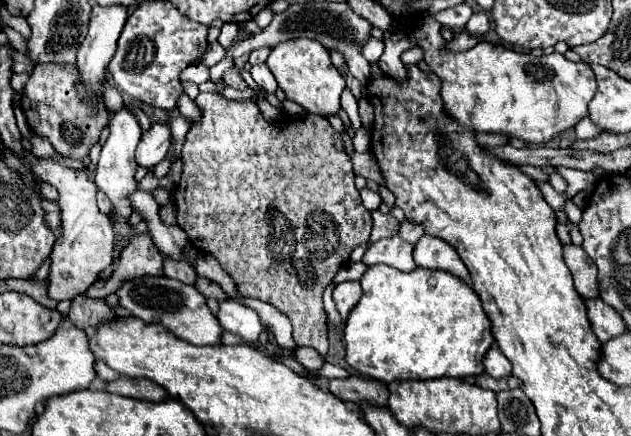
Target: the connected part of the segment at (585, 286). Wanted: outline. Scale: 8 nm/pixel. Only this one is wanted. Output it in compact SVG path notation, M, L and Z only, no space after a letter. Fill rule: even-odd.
M573 242L563 244L563 258L571 270L575 290L583 298L599 296L599 292L597 292L597 268L595 268L593 260L581 250L581 246L577 246Z

